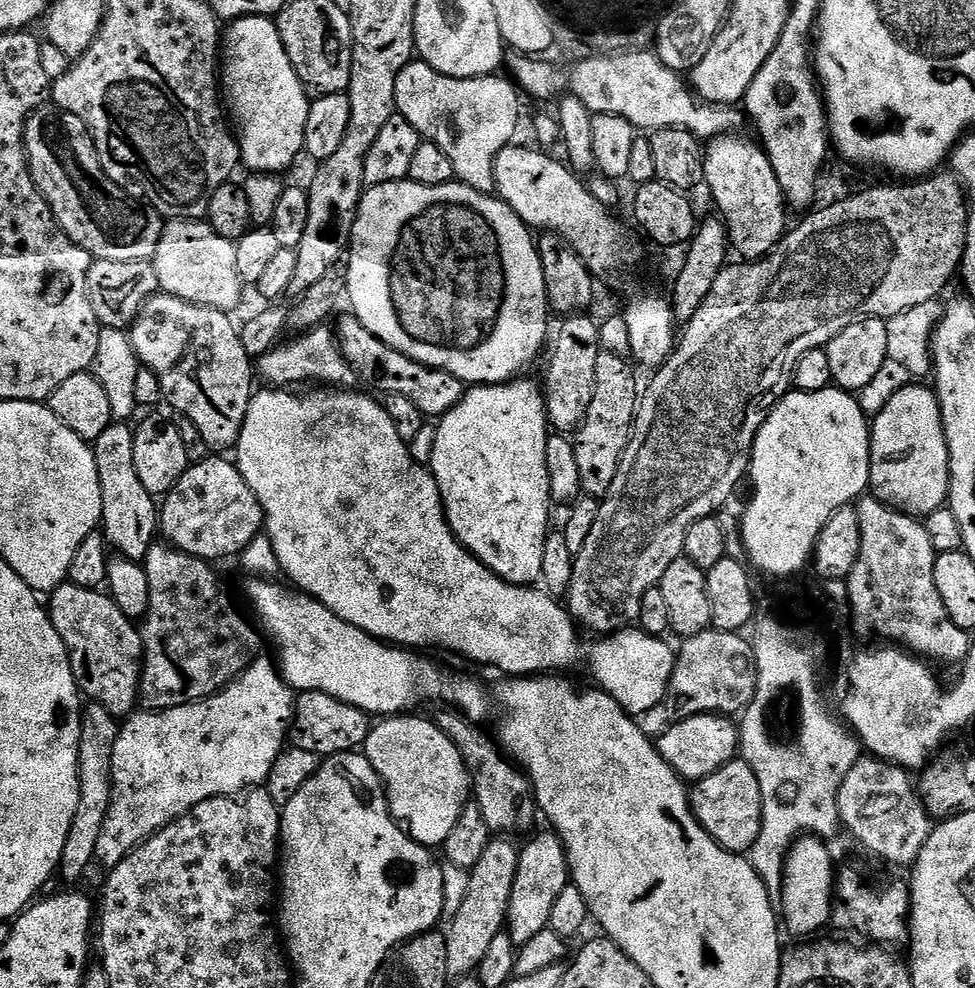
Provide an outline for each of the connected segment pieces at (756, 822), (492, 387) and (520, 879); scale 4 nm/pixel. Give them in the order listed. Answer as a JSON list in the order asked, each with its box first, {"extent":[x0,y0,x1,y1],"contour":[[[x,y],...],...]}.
[{"extent":[690,758,762,853],"contour":[[[743,758],[731,760],[705,780],[699,781],[691,789],[690,799],[698,822],[727,852],[751,853],[762,830],[762,790],[758,790],[758,778],[754,778],[754,770],[750,770]]]},{"extent":[430,378,554,586],"contour":[[[517,378],[506,384],[482,384],[469,387],[464,393],[462,402],[458,402],[458,406],[451,408],[445,416],[439,417],[438,423],[435,425],[437,438],[434,442],[430,471],[433,478],[436,479],[436,485],[444,503],[444,515],[448,517],[448,525],[452,528],[453,534],[459,538],[460,543],[465,548],[469,548],[491,572],[498,574],[507,584],[532,586],[540,580],[542,574],[542,554],[550,535],[548,511],[553,511],[554,505],[550,494],[550,474],[546,462],[550,425],[548,413],[544,410],[544,393],[537,381],[535,384],[532,380],[524,379],[528,378]]]},{"extent":[506,831,570,946],"contour":[[[547,831],[541,836],[533,835],[533,840],[520,848],[518,874],[514,878],[514,890],[510,892],[510,910],[506,925],[517,946],[530,942],[530,938],[542,934],[542,930],[548,927],[550,909],[558,899],[558,894],[562,894],[562,890],[566,890],[570,882],[568,855],[564,844],[555,831]]]}]

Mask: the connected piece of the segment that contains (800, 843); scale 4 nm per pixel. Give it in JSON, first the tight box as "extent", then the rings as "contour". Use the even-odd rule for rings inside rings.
{"extent":[778,836,838,938],"contour":[[[802,836],[788,851],[784,863],[784,881],[778,901],[782,924],[800,938],[812,938],[819,928],[828,928],[834,907],[838,864],[832,861],[832,852],[818,836]],[[813,935],[813,936],[812,936]]]}

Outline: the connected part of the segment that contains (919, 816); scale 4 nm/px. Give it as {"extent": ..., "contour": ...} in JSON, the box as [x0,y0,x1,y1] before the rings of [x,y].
{"extent":[838,754,934,870],"contour":[[[871,754],[861,755],[858,762],[846,774],[838,790],[838,810],[841,825],[868,852],[873,852],[888,864],[897,864],[904,870],[916,863],[922,846],[930,838],[934,827],[933,817],[924,809],[914,780],[909,773],[896,764],[887,764]]]}

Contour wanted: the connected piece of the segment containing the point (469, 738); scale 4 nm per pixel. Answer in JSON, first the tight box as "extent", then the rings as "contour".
{"extent":[434,710,538,834],"contour":[[[444,710],[434,723],[448,735],[450,742],[458,746],[458,754],[462,754],[462,762],[468,771],[471,799],[482,810],[482,818],[486,818],[486,826],[492,834],[512,834],[508,832],[528,832],[538,820],[536,801],[532,797],[532,782],[528,773],[517,766],[502,751],[491,735],[483,732],[467,716],[456,710]]]}

